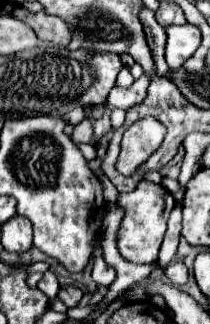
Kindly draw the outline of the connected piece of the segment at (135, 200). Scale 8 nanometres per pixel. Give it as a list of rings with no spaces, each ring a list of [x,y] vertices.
[[[143,180],[133,192],[127,192],[127,194],[121,192],[117,198],[117,206],[123,208],[125,212],[121,226],[117,230],[117,250],[121,252],[121,256],[133,264],[155,262],[167,230],[167,216],[175,208],[173,196],[161,184]]]

